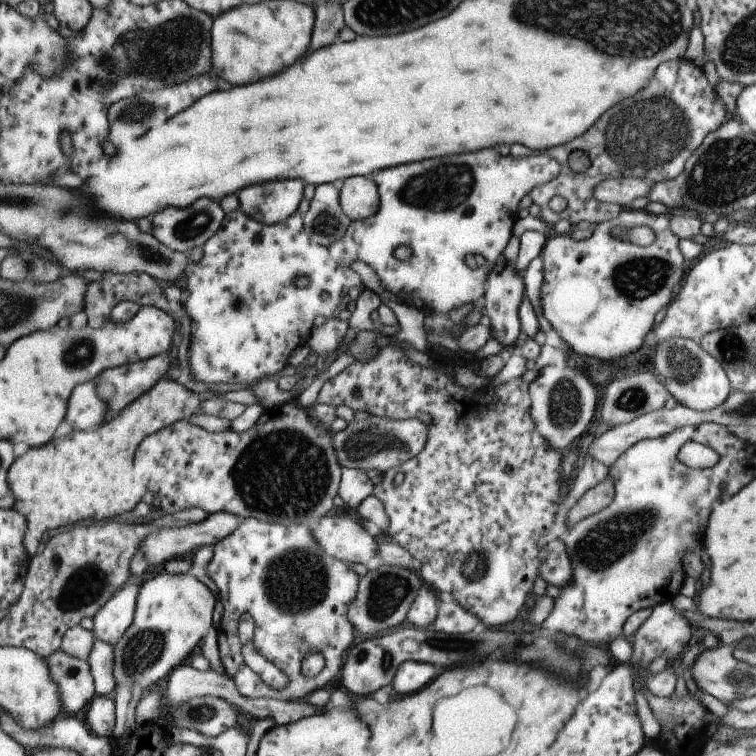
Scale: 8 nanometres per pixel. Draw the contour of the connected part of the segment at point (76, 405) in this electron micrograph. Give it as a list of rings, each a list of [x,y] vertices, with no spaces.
[[[90,381],[78,385],[69,404],[68,420],[78,430],[94,430],[106,422],[111,408],[107,400],[102,400],[95,389],[96,383]]]

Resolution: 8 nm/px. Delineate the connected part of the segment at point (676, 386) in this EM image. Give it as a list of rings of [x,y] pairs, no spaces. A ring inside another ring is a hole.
[[[666,339],[657,343],[654,365],[669,394],[678,404],[697,411],[707,411],[721,405],[731,393],[731,384],[723,366],[710,356],[695,340]]]

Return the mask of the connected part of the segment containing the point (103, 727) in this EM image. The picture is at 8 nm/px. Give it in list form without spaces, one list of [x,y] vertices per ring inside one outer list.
[[[97,696],[87,710],[87,722],[100,736],[114,736],[117,727],[117,704],[114,697]]]

